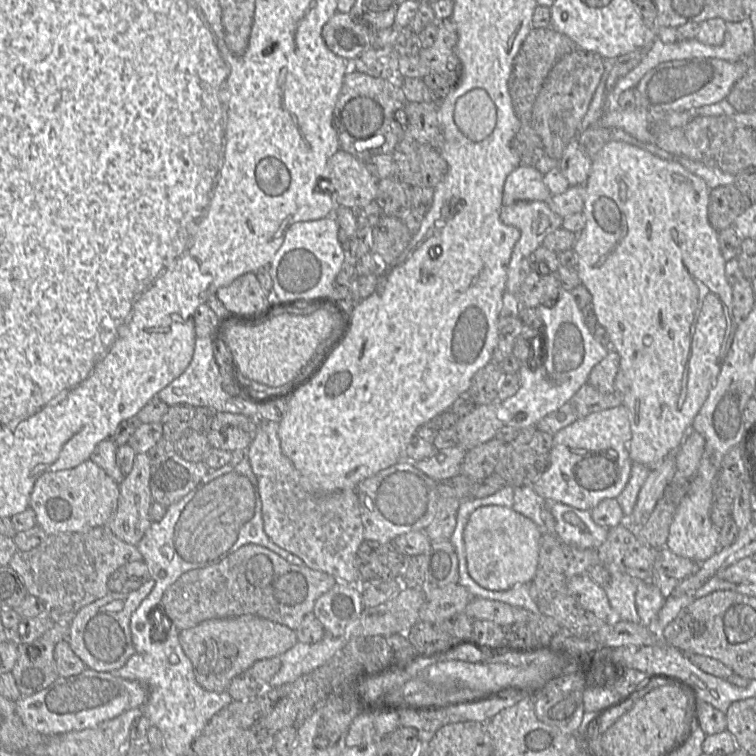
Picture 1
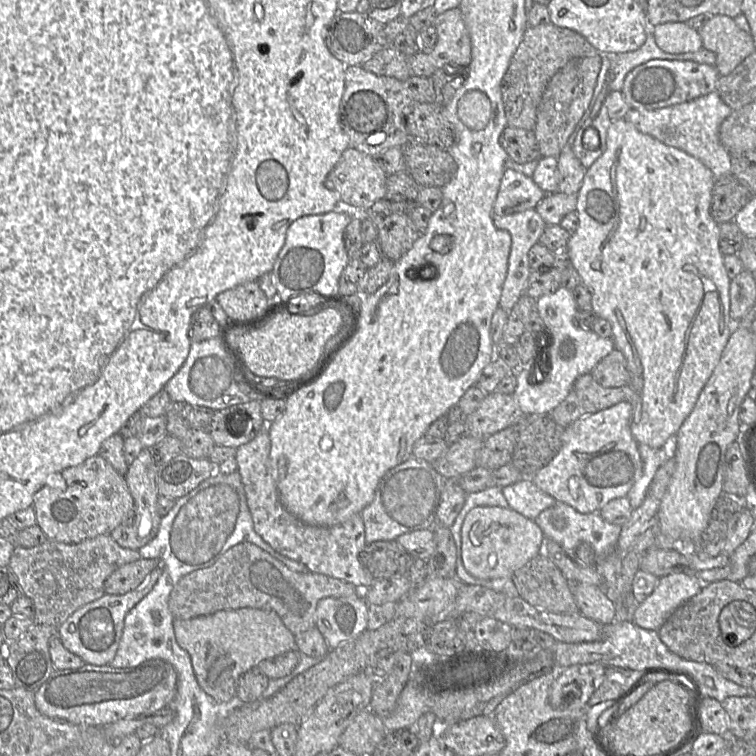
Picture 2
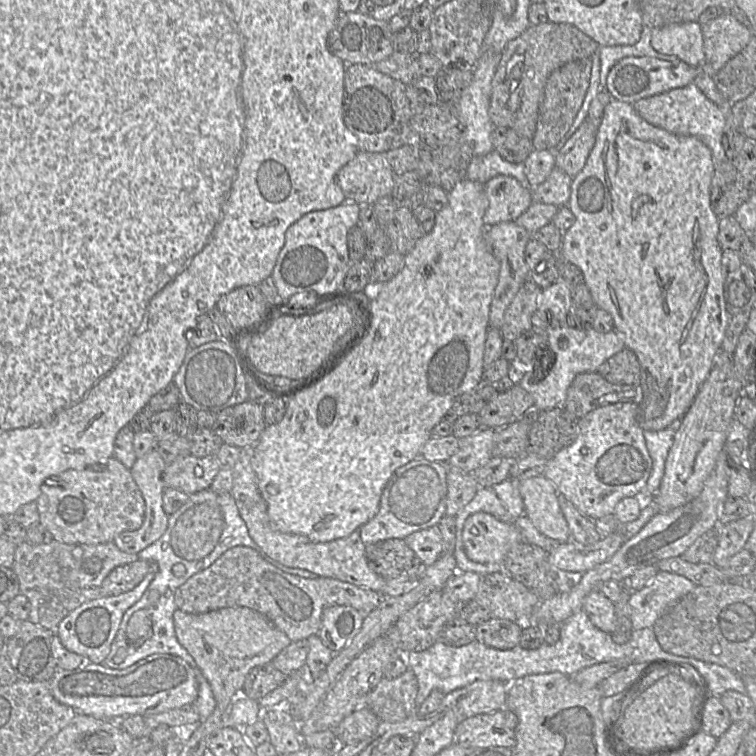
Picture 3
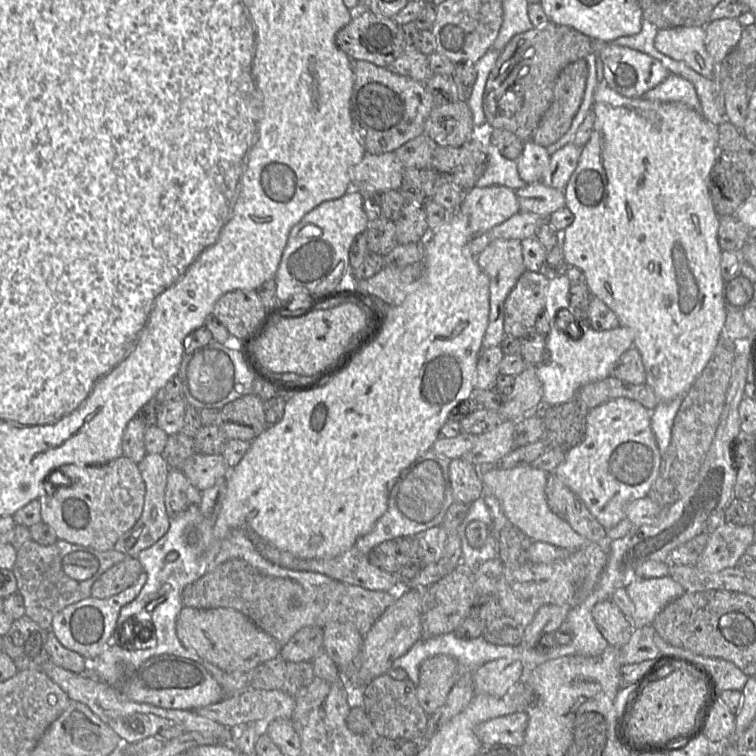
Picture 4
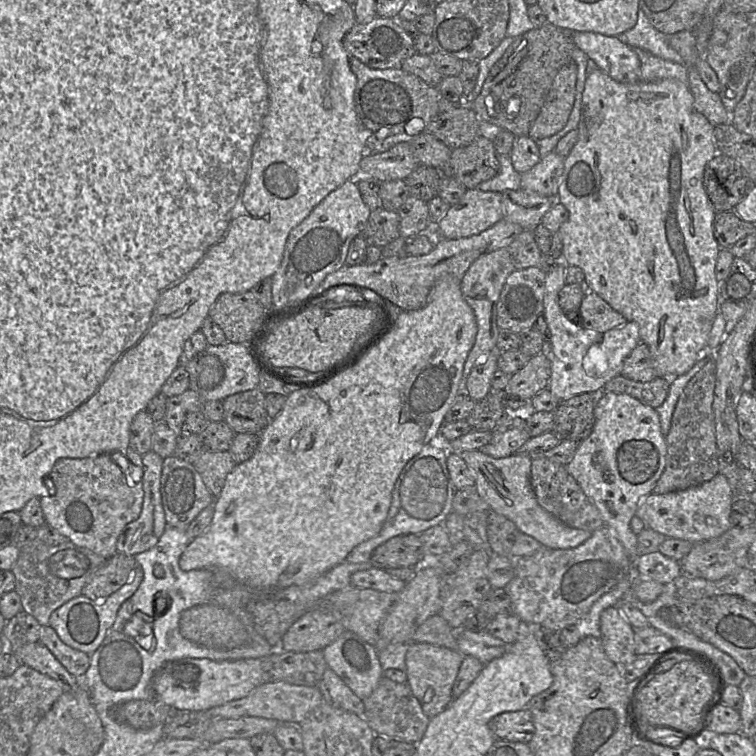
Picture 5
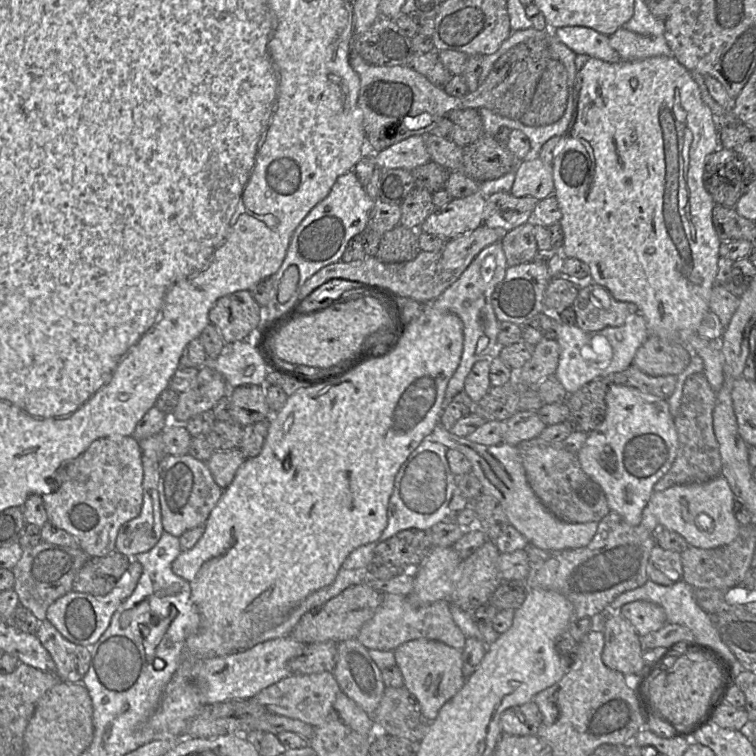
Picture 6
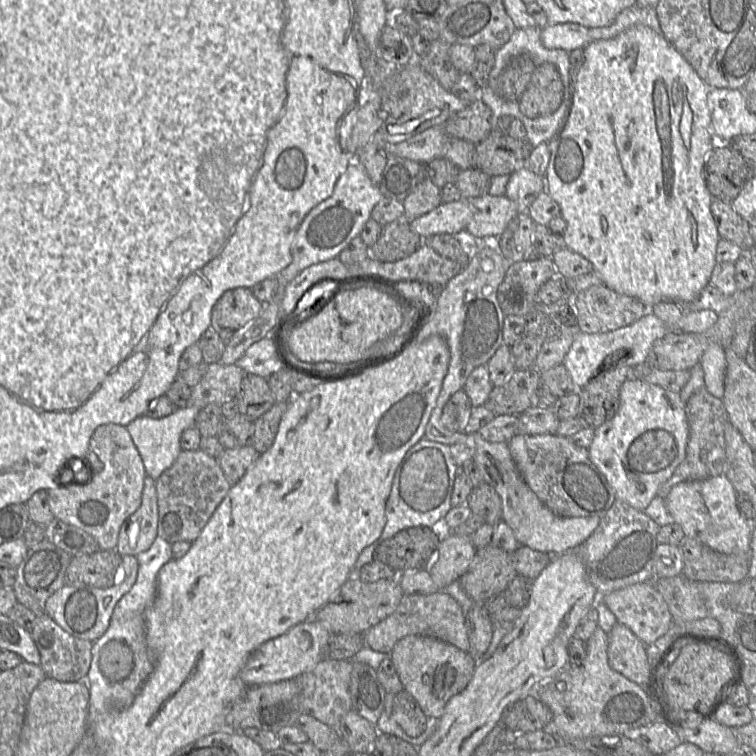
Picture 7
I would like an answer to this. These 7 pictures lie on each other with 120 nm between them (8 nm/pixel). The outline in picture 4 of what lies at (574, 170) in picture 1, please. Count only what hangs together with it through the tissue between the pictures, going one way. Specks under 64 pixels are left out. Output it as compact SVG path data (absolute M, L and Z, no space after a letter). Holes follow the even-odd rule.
M541 182L527 184L516 191L520 212L532 212L547 219L553 212L565 207L564 191Z

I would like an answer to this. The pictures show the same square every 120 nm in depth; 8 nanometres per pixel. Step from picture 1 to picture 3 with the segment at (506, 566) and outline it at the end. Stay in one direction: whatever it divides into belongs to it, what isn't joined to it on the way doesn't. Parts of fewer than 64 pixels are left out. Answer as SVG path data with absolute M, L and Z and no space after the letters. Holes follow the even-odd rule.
M486 512L470 515L462 540L467 557L478 563L502 563L508 551L523 541L513 522L503 522Z

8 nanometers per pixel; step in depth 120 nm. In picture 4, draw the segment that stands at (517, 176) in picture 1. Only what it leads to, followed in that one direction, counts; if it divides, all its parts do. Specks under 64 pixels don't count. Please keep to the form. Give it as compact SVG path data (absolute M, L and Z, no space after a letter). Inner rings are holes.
M504 186L474 187L463 194L457 209L469 222L473 236L486 233L520 212L516 191Z

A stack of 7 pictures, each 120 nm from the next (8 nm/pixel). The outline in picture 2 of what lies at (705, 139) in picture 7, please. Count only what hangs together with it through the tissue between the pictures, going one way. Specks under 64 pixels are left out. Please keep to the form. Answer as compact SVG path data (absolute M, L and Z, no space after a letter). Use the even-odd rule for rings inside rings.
M625 119L613 120L607 133L606 149L603 154L586 170L577 195L576 214L579 225L569 238L566 246L571 265L577 270L582 285L591 294L592 311L607 320L612 327L615 349L623 353L630 373L630 387L633 390L631 433L638 444L652 448L670 447L684 420L693 410L699 394L720 361L721 355L736 324L729 316L731 279L723 263L724 255L719 249L719 224L710 214L714 175L697 158L683 150L669 146L658 139L640 132Z

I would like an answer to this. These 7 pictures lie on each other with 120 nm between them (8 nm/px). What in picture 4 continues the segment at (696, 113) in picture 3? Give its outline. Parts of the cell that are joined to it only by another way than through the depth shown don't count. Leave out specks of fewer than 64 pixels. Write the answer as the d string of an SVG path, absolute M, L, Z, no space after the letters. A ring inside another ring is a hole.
M673 73L641 97L648 100L682 103L701 113L701 104L694 86L685 78Z

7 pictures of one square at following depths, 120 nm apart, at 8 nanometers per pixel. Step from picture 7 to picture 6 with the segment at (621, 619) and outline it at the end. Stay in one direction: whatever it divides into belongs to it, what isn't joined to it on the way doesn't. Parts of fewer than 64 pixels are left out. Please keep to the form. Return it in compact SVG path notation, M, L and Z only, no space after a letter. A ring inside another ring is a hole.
M644 600L626 603L618 612L632 624L640 637L657 631L667 623L664 609Z

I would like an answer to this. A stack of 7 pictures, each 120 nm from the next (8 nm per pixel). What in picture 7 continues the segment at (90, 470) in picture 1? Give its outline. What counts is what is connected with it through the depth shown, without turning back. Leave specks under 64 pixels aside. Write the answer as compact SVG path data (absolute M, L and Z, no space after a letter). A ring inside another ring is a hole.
M103 424L96 428L87 452L88 467L84 461L71 461L66 467L76 467L59 479L59 486L47 490L50 510L66 524L81 528L99 544L100 550L115 550L124 521L140 506L146 471L141 456L126 426Z

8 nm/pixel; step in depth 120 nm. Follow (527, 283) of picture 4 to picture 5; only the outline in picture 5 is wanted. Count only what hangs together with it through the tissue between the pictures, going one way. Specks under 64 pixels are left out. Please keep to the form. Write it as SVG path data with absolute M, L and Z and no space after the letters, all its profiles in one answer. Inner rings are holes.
M529 267L514 270L507 277L496 305L500 330L522 333L534 326L538 316L543 315L546 274L538 267Z

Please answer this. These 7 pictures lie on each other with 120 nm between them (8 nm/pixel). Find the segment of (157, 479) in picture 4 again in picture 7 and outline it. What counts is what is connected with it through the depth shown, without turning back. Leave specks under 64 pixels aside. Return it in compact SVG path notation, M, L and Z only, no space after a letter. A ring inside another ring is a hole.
M145 477L139 508L122 524L116 551L121 556L137 556L147 551L158 533L156 480Z

